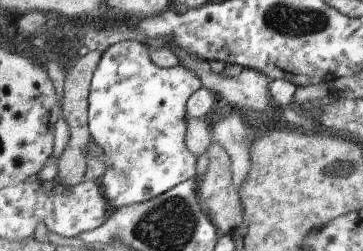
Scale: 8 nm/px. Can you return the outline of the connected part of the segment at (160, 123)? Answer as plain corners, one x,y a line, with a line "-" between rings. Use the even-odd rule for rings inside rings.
144,42
115,43
108,46
91,85
90,126
96,144
108,158
108,174
101,181
110,200
110,215
120,214
136,204
148,204
166,192
196,176
198,158
188,150
188,103
204,82
196,72
180,64
162,68
150,56

